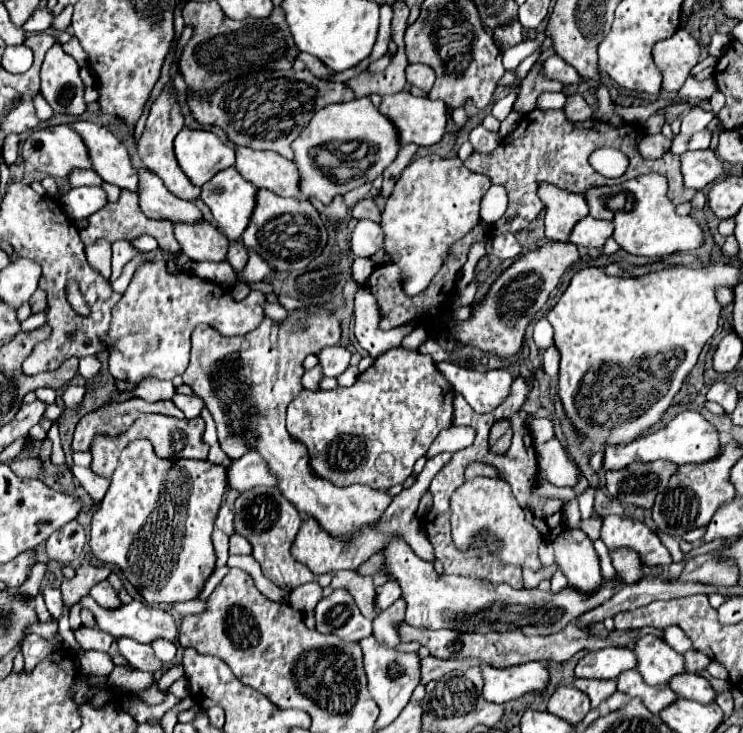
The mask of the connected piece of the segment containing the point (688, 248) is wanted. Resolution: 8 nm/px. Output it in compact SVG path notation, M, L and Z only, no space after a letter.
M645 174L617 186L591 188L585 194L591 216L615 224L615 242L629 254L645 258L661 258L675 252L693 252L705 244L701 226L691 216L679 216L675 204L667 196L667 178L661 174Z

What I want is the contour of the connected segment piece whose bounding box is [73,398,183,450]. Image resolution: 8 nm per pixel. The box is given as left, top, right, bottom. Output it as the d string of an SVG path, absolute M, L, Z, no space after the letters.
M133 398L127 402L105 404L79 420L75 428L75 436L73 436L73 450L89 450L95 434L109 434L109 436L121 434L143 412L161 412L165 416L183 418L183 412L171 400L161 400L151 404L151 402Z

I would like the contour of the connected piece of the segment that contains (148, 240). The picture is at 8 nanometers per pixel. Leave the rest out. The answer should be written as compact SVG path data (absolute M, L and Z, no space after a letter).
M141 236L141 238L135 238L131 242L131 246L137 250L137 252L151 252L157 248L157 242L151 238L151 236Z

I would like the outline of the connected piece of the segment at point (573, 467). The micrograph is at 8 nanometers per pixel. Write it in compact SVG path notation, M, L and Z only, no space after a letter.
M557 438L537 444L537 460L539 460L539 468L543 472L543 480L547 480L553 486L567 486L567 488L575 488L581 476L579 466L567 456L565 448L559 444Z

